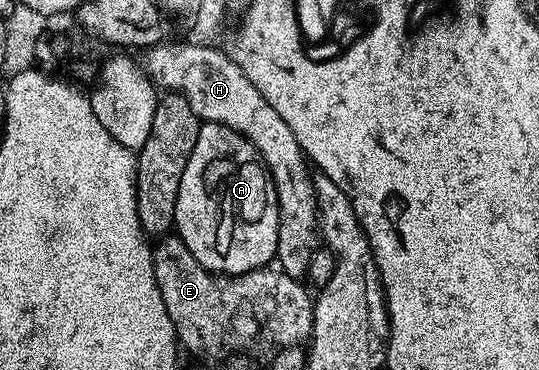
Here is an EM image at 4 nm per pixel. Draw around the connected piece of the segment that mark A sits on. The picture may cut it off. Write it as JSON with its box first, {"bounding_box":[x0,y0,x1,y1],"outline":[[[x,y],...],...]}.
{"bounding_box":[174,122,278,274],"outline":[[[205,122],[201,125],[194,152],[190,152],[186,172],[182,172],[182,180],[178,184],[174,230],[182,244],[190,248],[190,256],[194,256],[194,260],[198,260],[198,264],[211,274],[245,274],[265,269],[275,259],[278,248],[276,185],[250,140],[222,124]]]}

